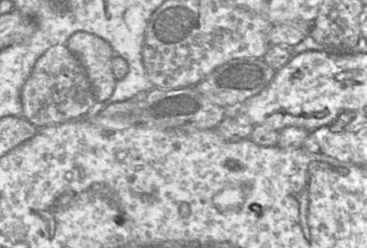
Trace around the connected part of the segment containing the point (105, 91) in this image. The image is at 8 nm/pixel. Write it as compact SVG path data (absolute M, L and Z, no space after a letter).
M84 31L72 34L66 45L81 63L96 102L108 100L117 81L112 72L111 63L115 52L111 45L103 38Z

